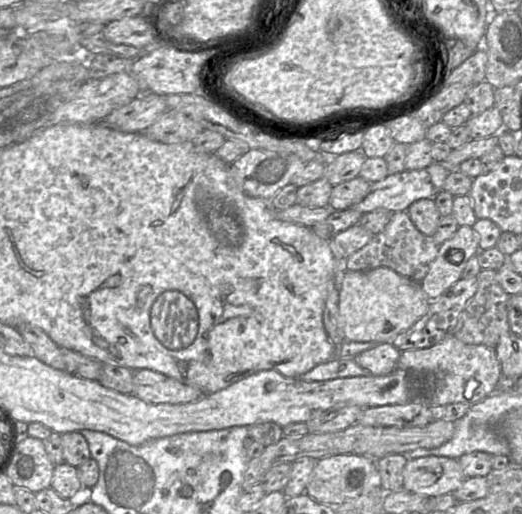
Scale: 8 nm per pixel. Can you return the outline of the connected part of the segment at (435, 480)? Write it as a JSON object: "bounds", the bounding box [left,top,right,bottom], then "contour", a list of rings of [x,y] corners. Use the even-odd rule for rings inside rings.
{"bounds":[403,456,467,497],"contour":[[[426,456],[408,459],[403,470],[403,489],[424,497],[453,493],[467,477],[457,459]]]}

